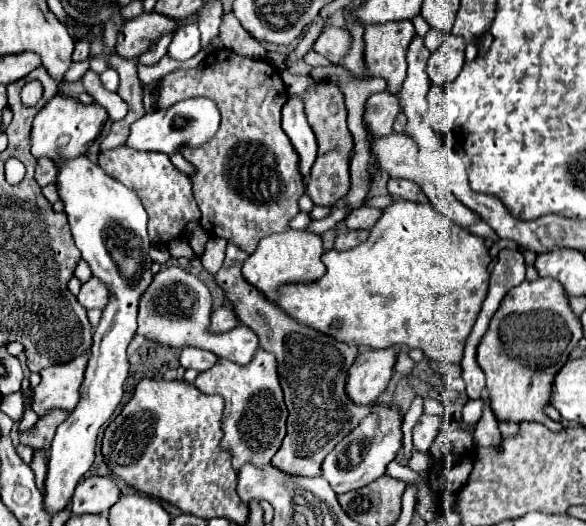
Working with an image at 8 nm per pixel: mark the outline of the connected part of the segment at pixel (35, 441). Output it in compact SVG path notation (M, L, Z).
M52 410L48 414L40 416L32 430L20 432L20 444L30 446L34 452L44 450L46 452L46 458L48 458L50 456L48 450L50 450L50 442L54 438L54 430L58 428L60 422L66 420L66 416L68 416L66 410Z

